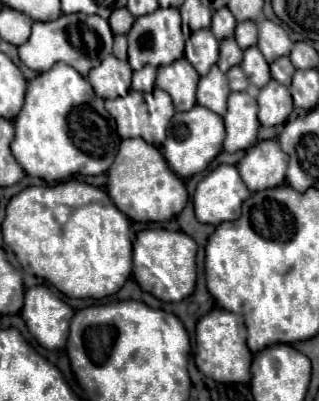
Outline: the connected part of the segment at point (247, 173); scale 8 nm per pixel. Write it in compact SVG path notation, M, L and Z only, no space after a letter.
M261 140L245 152L237 170L251 192L281 186L287 172L287 154L283 154L277 140Z

